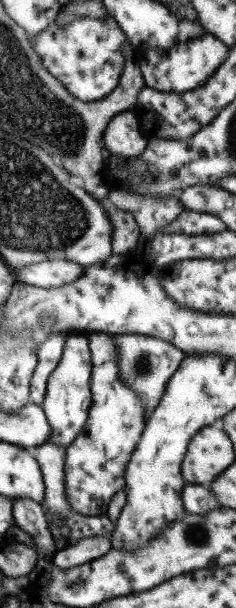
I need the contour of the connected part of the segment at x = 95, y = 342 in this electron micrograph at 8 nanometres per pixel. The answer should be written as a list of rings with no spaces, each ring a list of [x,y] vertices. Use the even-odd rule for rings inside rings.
[[[92,331],[84,334],[88,339],[91,356],[91,373],[89,376],[89,389],[91,392],[91,405],[88,407],[87,419],[77,437],[65,448],[64,457],[64,498],[68,501],[74,513],[83,516],[102,516],[107,512],[108,504],[115,492],[124,488],[124,471],[126,463],[140,438],[145,425],[143,406],[139,396],[122,384],[118,378],[117,352],[113,343],[114,334]]]

